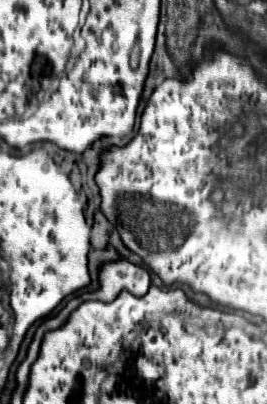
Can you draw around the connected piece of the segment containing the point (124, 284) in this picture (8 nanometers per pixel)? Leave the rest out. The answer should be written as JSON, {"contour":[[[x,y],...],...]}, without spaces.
{"contour":[[[127,259],[107,261],[99,267],[99,289],[81,295],[79,299],[99,299],[113,301],[121,291],[131,291],[141,297],[149,289],[149,271],[141,265],[133,265]]]}

